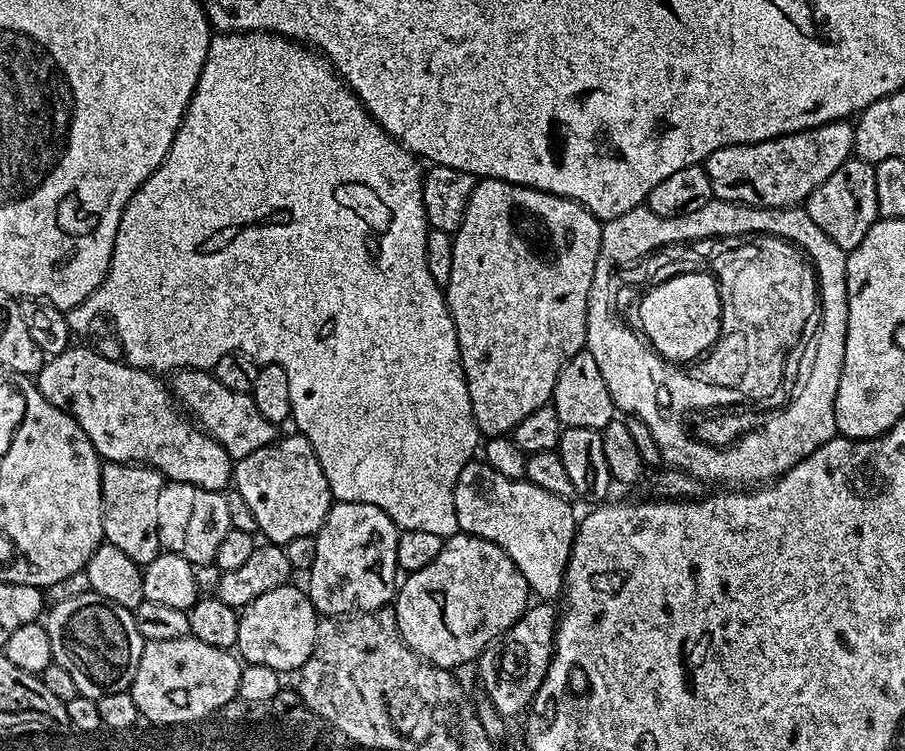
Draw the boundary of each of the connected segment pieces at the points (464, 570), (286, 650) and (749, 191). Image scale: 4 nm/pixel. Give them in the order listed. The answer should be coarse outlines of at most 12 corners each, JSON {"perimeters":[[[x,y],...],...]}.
{"perimeters":[[[447,537],[394,597],[400,636],[468,664],[530,604],[494,542]],[[289,582],[239,613],[235,651],[295,673],[316,645],[318,613]],[[835,120],[704,161],[717,200],[791,208],[853,155]]]}

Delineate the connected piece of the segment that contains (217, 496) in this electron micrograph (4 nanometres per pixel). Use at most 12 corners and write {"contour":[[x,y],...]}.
{"contour":[[165,483],[158,538],[193,566],[230,531],[223,491]]}

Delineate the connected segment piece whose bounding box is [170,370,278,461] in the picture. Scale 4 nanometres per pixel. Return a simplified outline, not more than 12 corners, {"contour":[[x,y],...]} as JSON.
{"contour":[[180,370],[170,392],[233,461],[267,448],[277,425],[208,370]]}

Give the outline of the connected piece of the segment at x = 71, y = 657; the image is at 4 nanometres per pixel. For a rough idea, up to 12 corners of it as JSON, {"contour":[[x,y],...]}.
{"contour":[[91,591],[46,612],[52,659],[97,701],[131,689],[133,609]]}

